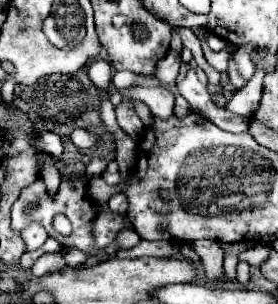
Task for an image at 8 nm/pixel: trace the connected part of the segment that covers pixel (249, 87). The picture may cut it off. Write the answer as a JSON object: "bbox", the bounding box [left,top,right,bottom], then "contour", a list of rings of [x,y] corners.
{"bbox":[226,77,262,117],"contour":[[[252,77],[242,89],[234,91],[234,95],[226,101],[226,109],[230,109],[236,115],[250,117],[262,99],[262,79]]]}

